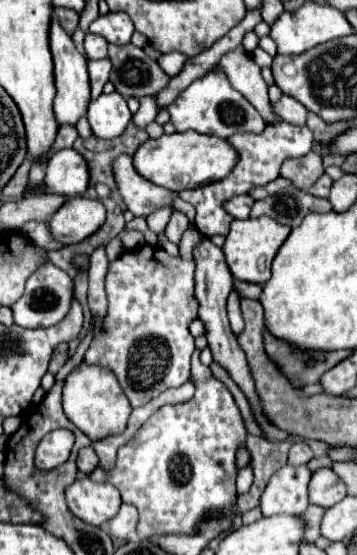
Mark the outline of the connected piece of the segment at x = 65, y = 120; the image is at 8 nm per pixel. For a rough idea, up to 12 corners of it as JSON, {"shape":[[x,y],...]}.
{"shape":[[53,16],[49,48],[59,124],[77,124],[89,104],[87,58]]}

